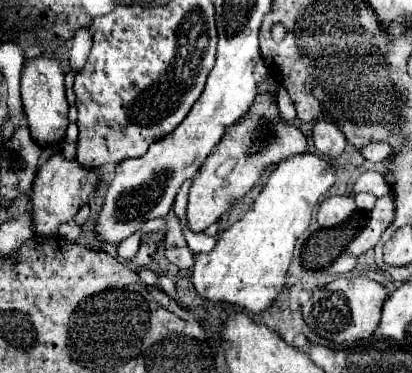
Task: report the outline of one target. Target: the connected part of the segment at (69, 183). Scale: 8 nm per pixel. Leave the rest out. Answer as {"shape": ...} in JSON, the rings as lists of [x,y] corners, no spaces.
{"shape":[[[60,148],[52,150],[52,156],[46,160],[46,164],[40,166],[30,194],[30,214],[32,214],[32,228],[36,236],[56,236],[58,226],[64,222],[70,222],[78,208],[88,202],[90,192],[94,192],[102,182],[98,182],[94,170],[88,170],[76,160],[66,160],[62,156]]]}

